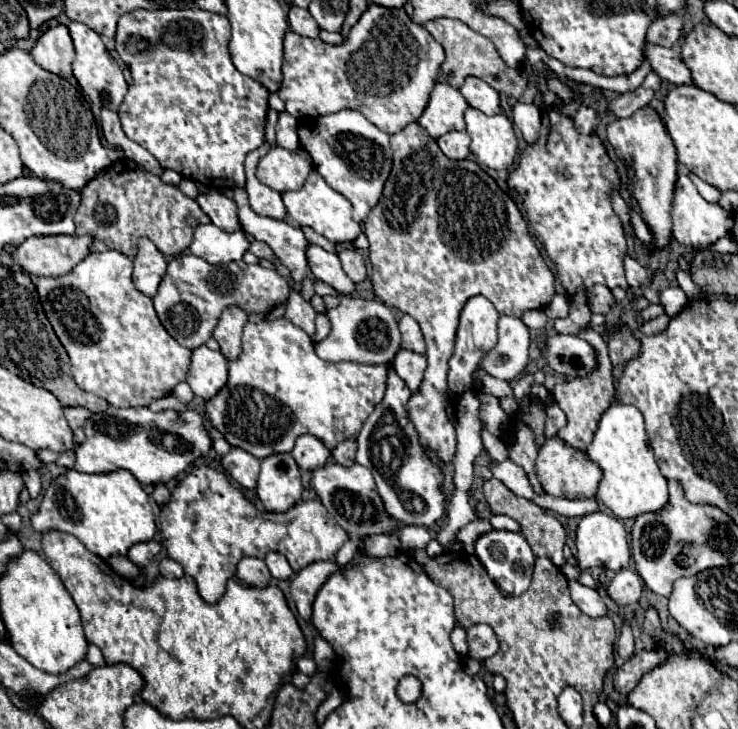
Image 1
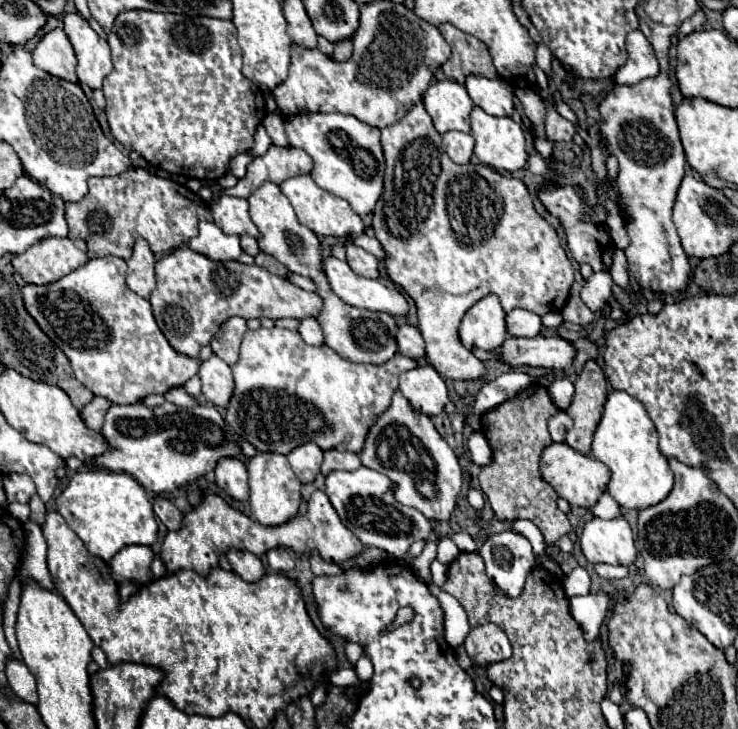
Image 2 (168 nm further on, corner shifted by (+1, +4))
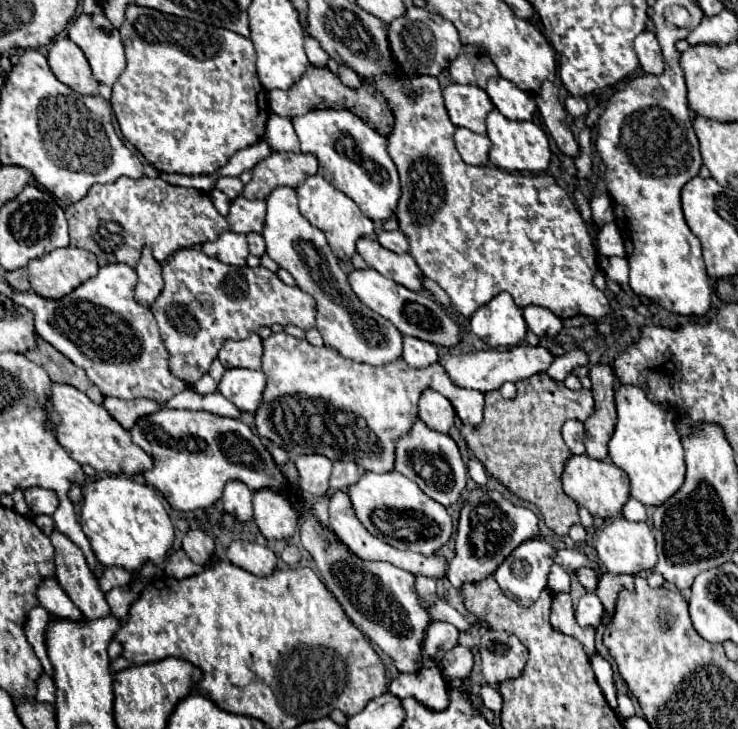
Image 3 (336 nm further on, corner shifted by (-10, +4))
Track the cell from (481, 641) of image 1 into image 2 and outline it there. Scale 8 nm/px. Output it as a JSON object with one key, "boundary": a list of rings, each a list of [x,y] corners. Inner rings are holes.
{"boundary":[[[487,623],[473,627],[465,637],[465,651],[475,665],[487,667],[511,657],[511,643],[501,627]]]}

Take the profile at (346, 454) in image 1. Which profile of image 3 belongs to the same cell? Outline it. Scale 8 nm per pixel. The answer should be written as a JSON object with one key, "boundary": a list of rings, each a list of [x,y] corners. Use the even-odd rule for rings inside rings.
{"boundary":[[[336,461],[332,475],[330,475],[330,485],[334,489],[344,491],[348,485],[352,485],[352,481],[360,479],[360,473],[364,473],[364,469],[354,463],[354,461]]]}

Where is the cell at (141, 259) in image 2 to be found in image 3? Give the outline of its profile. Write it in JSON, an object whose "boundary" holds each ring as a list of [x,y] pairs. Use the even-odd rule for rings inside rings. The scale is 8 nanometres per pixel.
{"boundary":[[[142,247],[142,257],[136,265],[138,283],[136,283],[136,301],[142,305],[152,305],[160,295],[164,281],[162,281],[162,267],[152,257],[150,247]]]}

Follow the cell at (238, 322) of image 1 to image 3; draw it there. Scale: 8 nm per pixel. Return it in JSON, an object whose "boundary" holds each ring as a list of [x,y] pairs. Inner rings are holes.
{"boundary":[[[250,333],[246,339],[228,339],[218,359],[222,365],[228,367],[246,367],[246,369],[260,369],[260,353],[262,353],[262,341],[258,333]]]}

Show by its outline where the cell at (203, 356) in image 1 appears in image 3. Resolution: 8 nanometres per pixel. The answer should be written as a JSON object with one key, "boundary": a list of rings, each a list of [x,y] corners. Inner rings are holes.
{"boundary":[[[230,367],[222,375],[218,391],[240,411],[254,413],[260,405],[260,393],[264,391],[264,373],[254,369]]]}

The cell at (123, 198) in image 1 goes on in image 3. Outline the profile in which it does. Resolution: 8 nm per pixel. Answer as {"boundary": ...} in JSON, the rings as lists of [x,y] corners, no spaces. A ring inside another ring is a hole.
{"boundary":[[[146,175],[142,179],[120,177],[108,185],[92,185],[82,201],[66,207],[66,217],[70,225],[70,245],[92,251],[98,257],[98,265],[126,263],[136,267],[144,245],[152,249],[158,261],[164,261],[178,249],[216,241],[216,237],[228,229],[226,217],[216,211],[208,193],[176,187],[160,177],[152,179]]]}

